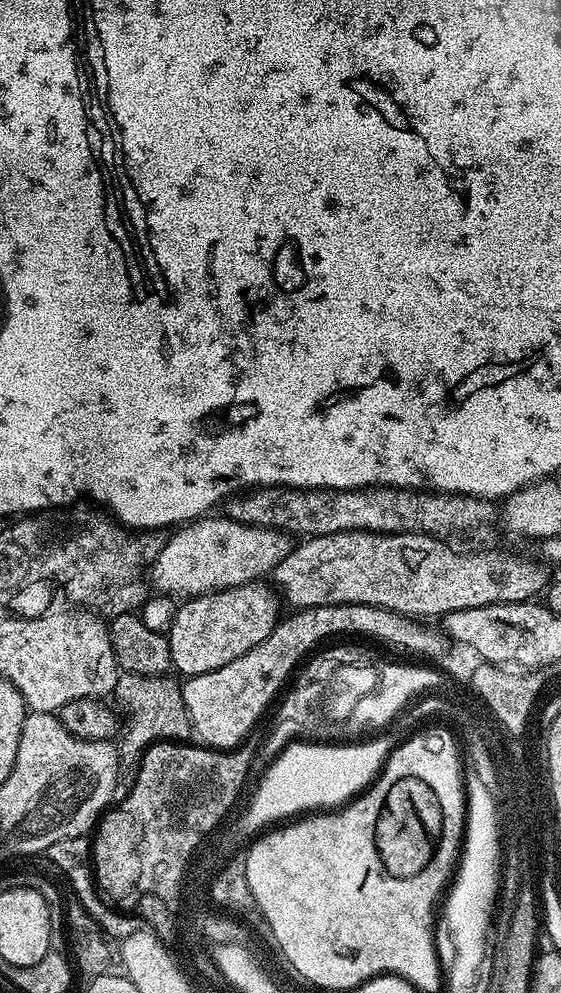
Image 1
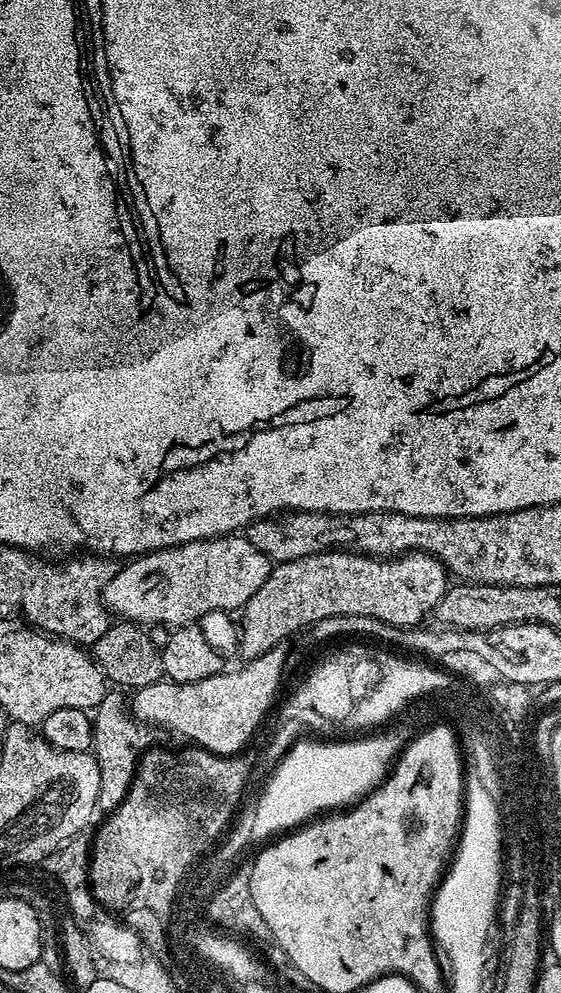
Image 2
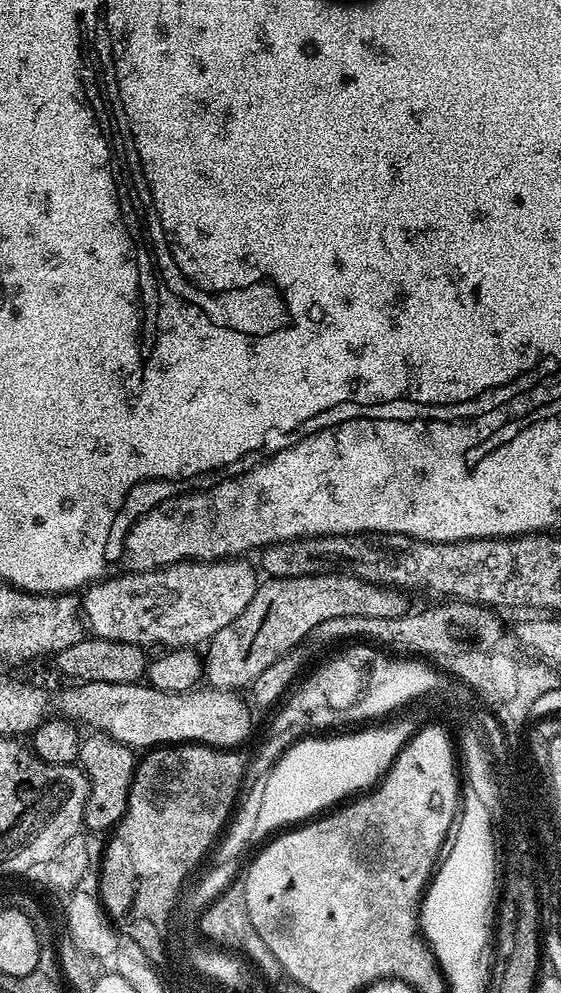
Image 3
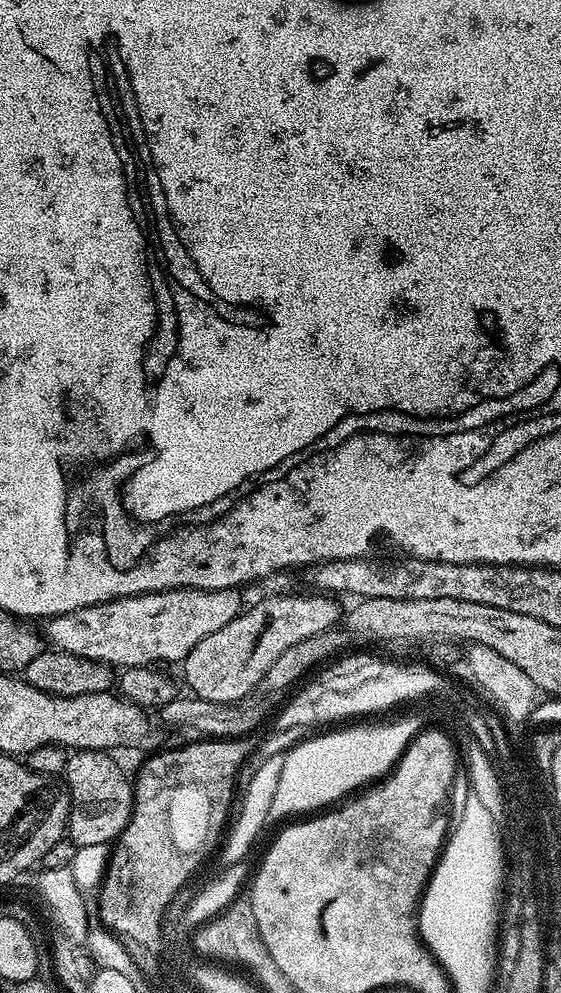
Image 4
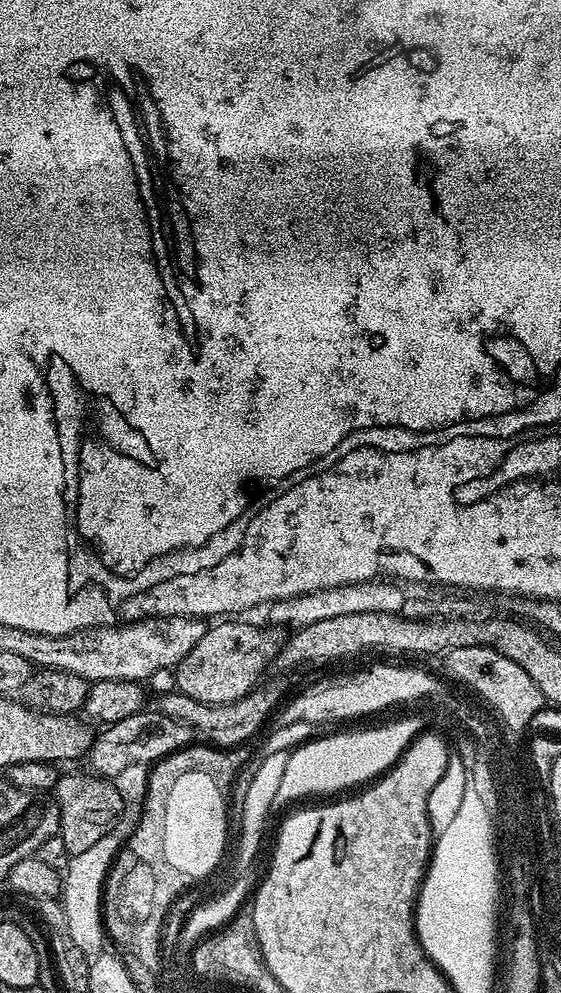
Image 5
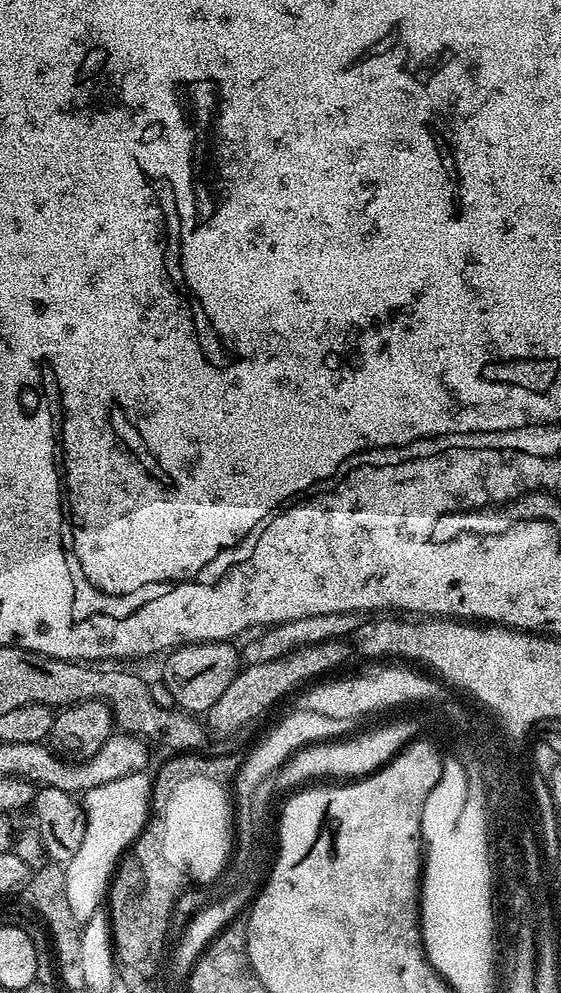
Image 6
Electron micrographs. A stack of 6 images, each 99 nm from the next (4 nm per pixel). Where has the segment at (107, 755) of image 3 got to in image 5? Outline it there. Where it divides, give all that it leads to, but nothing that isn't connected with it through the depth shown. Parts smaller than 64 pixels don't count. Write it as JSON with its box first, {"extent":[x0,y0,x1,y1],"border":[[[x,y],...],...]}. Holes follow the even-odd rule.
{"extent":[54,771,124,857],"border":[[[91,771],[64,772],[54,789],[54,799],[60,808],[59,835],[65,843],[69,857],[87,850],[94,842],[113,831],[116,819],[124,808],[124,800],[111,779],[95,775]]]}

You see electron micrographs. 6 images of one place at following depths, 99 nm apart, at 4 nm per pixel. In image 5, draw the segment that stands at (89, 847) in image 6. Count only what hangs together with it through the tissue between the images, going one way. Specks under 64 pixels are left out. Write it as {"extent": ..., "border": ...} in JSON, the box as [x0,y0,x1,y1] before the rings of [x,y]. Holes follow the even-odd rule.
{"extent":[60,835,122,958],"border":[[[106,835],[94,842],[89,849],[69,857],[68,865],[62,874],[60,903],[67,918],[67,932],[74,944],[89,958],[95,958],[103,951],[102,942],[104,943],[106,934],[103,922],[104,880],[122,846],[121,839],[115,836]]]}

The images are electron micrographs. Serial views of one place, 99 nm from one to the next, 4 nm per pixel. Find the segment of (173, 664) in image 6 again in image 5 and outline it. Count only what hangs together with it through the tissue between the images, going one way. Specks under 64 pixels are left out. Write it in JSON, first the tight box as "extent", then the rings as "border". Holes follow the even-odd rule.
{"extent":[174,618,278,704],"border":[[[232,618],[227,622],[213,623],[216,625],[213,628],[211,625],[202,634],[194,650],[190,650],[190,654],[186,654],[184,661],[174,669],[175,687],[179,692],[198,702],[229,704],[257,687],[268,664],[270,666],[276,659],[278,639],[270,629],[243,624],[240,620],[243,619]]]}

